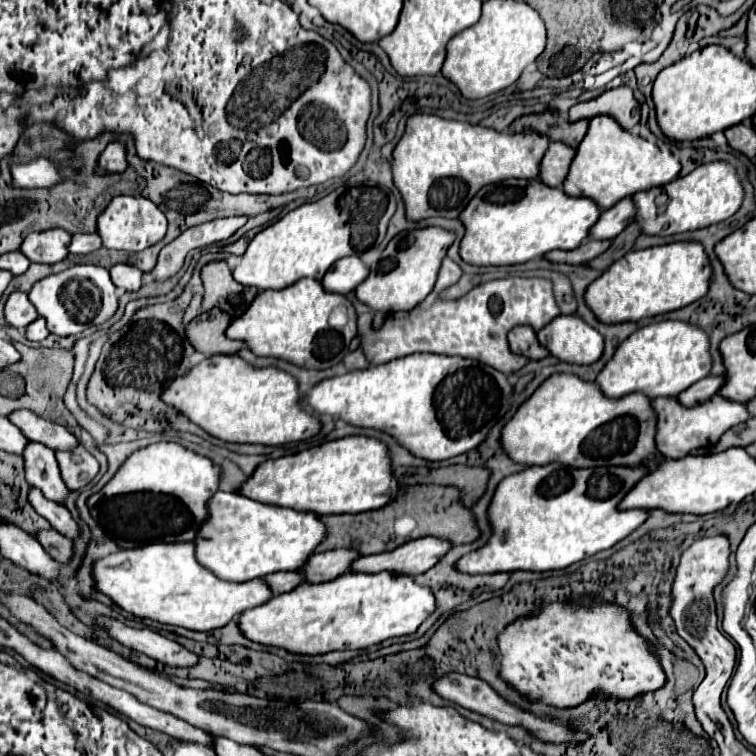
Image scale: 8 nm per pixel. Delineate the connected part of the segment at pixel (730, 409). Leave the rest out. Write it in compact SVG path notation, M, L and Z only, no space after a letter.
M670 396L670 398L654 398L652 400L654 410L658 414L658 432L656 432L656 446L658 452L668 458L668 460L678 460L688 456L692 450L696 448L710 448L714 446L720 436L730 430L732 426L738 426L742 422L746 422L750 416L746 404L740 402L730 402L728 398L722 396L714 396L704 404L686 408L680 404L678 396Z

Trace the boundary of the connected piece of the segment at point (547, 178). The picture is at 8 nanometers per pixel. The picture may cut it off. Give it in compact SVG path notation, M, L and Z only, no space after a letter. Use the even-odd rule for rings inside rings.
M552 142L546 156L542 158L540 180L546 182L548 186L562 188L572 160L574 160L574 148L562 146L562 142Z

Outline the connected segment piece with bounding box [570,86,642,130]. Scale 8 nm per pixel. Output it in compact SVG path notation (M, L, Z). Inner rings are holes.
M620 86L620 88L612 88L612 90L602 92L598 98L594 98L590 102L582 102L582 104L572 106L570 120L572 122L582 120L582 118L590 120L594 116L608 114L608 116L616 118L622 128L632 130L634 126L640 124L640 112L642 112L642 108L640 108L638 100L634 98L632 88Z

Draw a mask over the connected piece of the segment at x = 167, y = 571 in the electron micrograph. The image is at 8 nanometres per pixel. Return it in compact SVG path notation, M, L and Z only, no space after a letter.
M148 544L142 548L120 550L94 564L96 586L102 594L110 596L120 608L140 618L152 618L162 624L182 626L188 630L208 632L238 620L244 610L268 602L274 594L266 580L256 578L250 582L228 582L204 570L196 560L194 544Z

